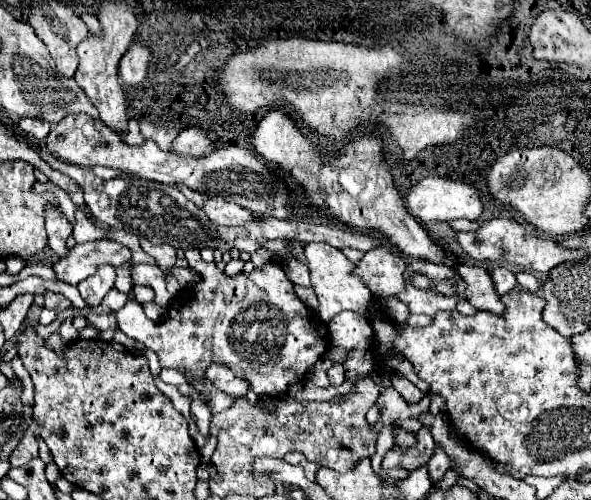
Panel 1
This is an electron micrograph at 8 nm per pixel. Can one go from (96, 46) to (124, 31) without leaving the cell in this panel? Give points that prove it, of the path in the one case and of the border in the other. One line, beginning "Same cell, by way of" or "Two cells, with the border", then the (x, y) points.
Same cell, by way of (110, 36)

